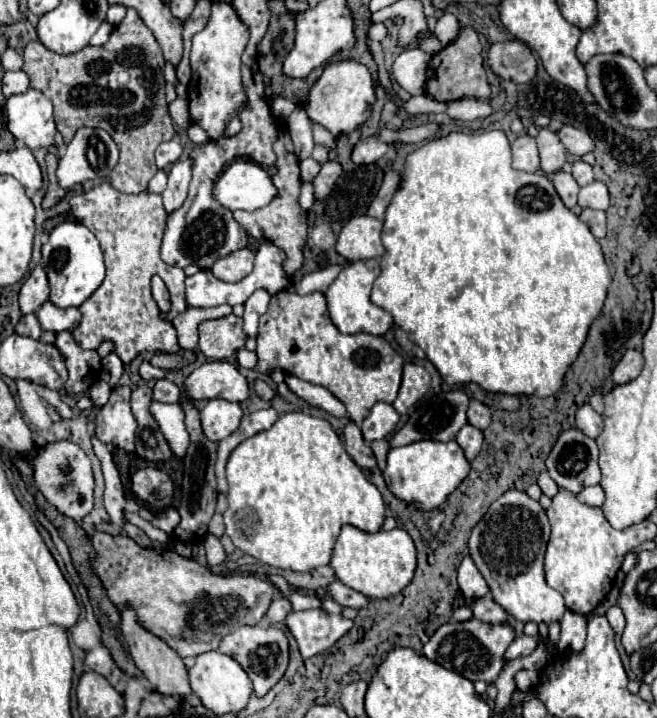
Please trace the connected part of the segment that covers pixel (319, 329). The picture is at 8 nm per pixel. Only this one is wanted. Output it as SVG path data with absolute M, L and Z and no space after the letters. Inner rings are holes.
M281 290L275 296L271 296L267 312L259 320L259 336L257 336L257 364L255 372L259 374L271 374L273 370L281 370L285 374L297 376L305 382L317 384L327 388L333 396L337 396L349 412L349 418L359 426L371 406L375 402L387 402L391 404L397 398L397 390L401 386L401 370L403 370L403 358L381 338L371 334L341 334L335 324L329 318L327 302L323 292L313 292L307 296L299 296L289 290Z

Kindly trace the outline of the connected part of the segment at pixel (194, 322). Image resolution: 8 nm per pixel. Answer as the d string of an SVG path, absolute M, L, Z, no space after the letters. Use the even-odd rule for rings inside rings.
M229 304L209 308L187 308L185 312L177 314L173 318L173 326L179 336L179 346L183 350L195 350L197 348L197 326L203 320L219 319L229 314L231 314Z

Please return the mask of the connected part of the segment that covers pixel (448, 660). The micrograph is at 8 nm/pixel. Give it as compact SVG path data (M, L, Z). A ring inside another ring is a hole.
M467 620L457 624L447 622L429 638L429 642L423 646L423 654L471 682L483 680L487 684L493 684L505 666L503 656L511 640L515 640L515 628L509 624L487 624L481 620Z

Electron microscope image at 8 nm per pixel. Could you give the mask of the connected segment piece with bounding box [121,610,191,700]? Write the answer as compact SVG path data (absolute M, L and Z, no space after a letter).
M123 610L121 612L121 632L129 644L129 652L131 652L131 658L135 662L135 666L143 672L143 676L153 684L153 688L163 694L163 696L169 696L169 694L177 694L177 696L183 696L185 700L191 698L191 688L189 688L189 678L187 678L187 670L185 670L185 664L183 660L179 658L179 654L169 648L161 638L153 636L151 632L147 632L145 628L141 628L137 624L137 618L135 618L135 612L131 610Z

